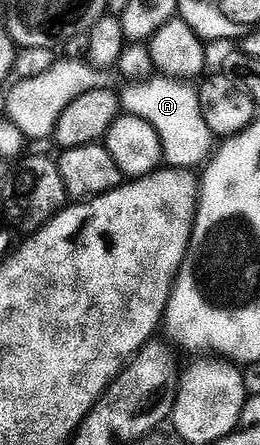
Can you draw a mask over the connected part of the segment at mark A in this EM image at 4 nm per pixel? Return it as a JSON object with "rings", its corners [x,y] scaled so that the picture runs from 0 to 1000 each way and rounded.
{"rings":[[[596,173],[488,198],[462,213],[481,256],[538,263],[600,290],[623,319],[627,355],[658,378],[762,380],[812,355],[831,330],[831,306],[800,290],[800,272],[785,272],[785,254],[769,245],[762,207],[727,184]]]}

